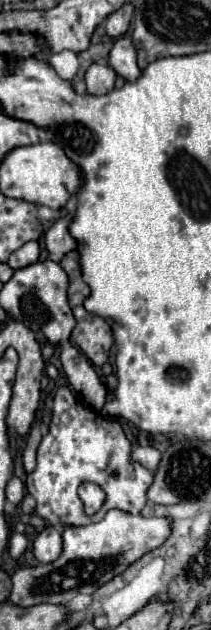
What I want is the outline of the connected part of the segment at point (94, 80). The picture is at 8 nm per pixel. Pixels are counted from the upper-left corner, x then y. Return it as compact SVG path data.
M93 63L85 73L87 93L89 95L105 95L113 89L115 79L117 79L117 75L111 67L107 67L105 63Z

